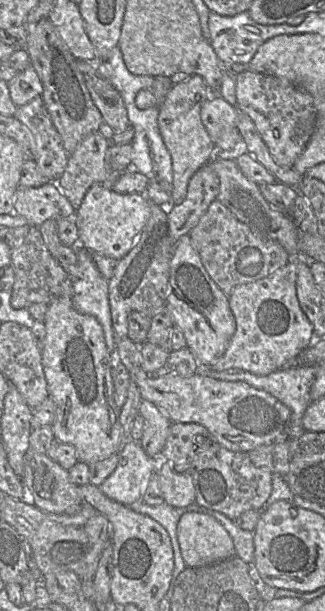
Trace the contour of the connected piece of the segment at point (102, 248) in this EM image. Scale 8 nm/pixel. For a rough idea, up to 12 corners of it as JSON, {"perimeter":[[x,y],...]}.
{"perimeter":[[94,184],[76,211],[81,247],[119,261],[149,218],[145,194]]}

